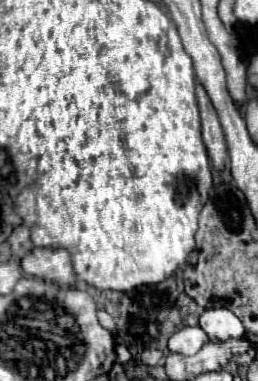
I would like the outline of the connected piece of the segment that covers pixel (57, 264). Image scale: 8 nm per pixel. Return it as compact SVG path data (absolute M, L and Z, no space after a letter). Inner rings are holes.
M32 248L22 258L22 270L30 276L56 282L58 286L72 286L76 274L70 264L70 256L66 250L52 248Z

